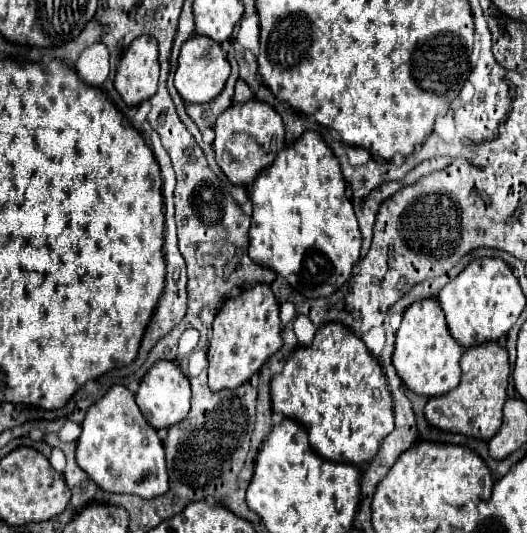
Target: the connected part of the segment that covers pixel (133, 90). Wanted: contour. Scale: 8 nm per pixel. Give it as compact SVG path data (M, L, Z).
M140 35L124 51L116 69L114 87L128 107L136 107L156 93L158 73L158 43L150 35Z

